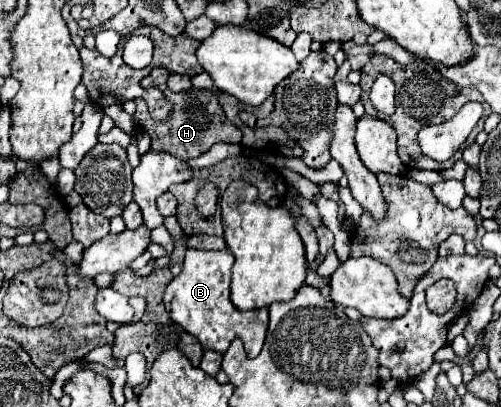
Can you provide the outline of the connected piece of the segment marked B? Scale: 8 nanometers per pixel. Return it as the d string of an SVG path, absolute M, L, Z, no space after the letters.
M187 249L183 271L167 285L163 303L167 305L169 317L173 323L181 325L189 335L197 337L205 351L225 353L233 339L241 339L245 353L249 357L257 357L269 325L267 309L251 309L239 311L229 299L229 281L231 281L233 255L229 249L223 251L199 251Z

